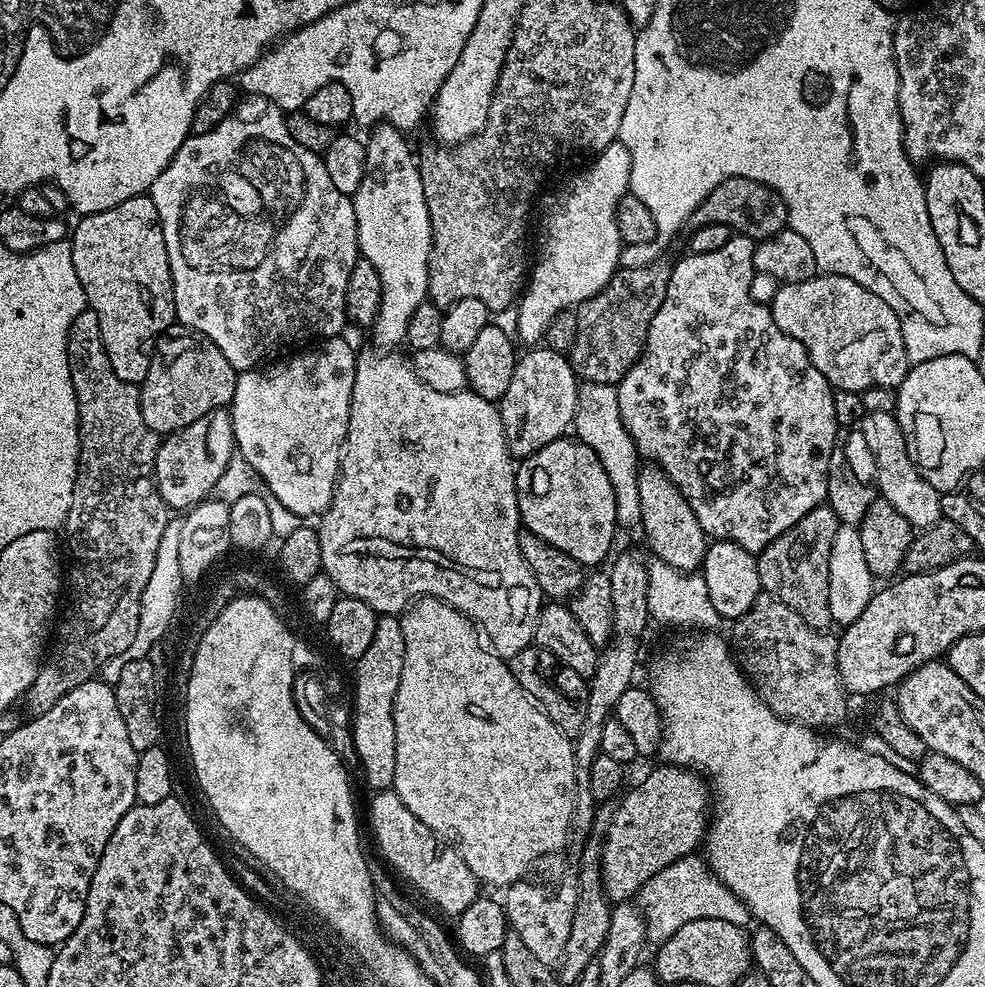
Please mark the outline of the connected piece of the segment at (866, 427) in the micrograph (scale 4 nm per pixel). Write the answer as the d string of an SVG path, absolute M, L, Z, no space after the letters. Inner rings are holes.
M869 412L865 415L864 421L858 425L859 432L860 440L864 443L869 458L872 459L870 483L878 493L879 499L890 502L890 506L894 506L894 510L898 510L898 514L902 514L902 518L906 518L906 522L910 522L913 529L923 530L938 523L942 518L940 511L942 493L934 486L930 486L930 482L926 482L926 478L922 478L922 474L916 468L916 463L910 458L906 438L902 434L900 423L896 420L895 415L891 412Z

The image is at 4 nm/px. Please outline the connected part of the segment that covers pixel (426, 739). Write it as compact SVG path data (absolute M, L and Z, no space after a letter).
M422 596L409 603L406 611L400 616L400 625L402 638L406 638L406 658L402 662L402 678L398 682L398 690L392 703L396 739L392 788L398 794L398 798L406 802L406 810L410 810L410 814L414 814L418 822L422 822L445 844L451 844L456 849L462 862L470 866L481 885L517 884L529 875L527 872L531 870L535 860L562 851L564 843L568 840L568 832L570 836L573 831L572 816L576 813L576 749L573 741L564 736L562 730L558 730L558 726L554 726L551 718L544 713L544 709L526 690L522 690L522 686L514 678L511 667L495 652L485 647L472 621L457 608L450 607L445 600L437 600L435 596Z

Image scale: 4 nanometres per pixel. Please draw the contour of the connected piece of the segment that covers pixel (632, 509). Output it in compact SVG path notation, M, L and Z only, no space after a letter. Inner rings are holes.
M584 382L579 385L579 390L574 421L575 435L586 446L590 446L594 454L598 454L598 462L602 462L606 474L610 477L610 484L614 486L617 525L621 529L635 529L642 514L642 498L638 496L638 474L642 457L622 422L622 414L618 414L618 394L611 384Z

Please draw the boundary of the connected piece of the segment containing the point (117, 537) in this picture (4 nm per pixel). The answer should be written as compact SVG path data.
M85 307L84 312L78 314L78 318L74 318L74 322L68 331L68 365L70 366L70 378L74 382L76 409L80 419L80 461L76 467L74 498L66 521L66 533L68 532L66 552L67 555L68 552L72 555L72 569L69 572L67 569L66 572L66 592L67 595L69 592L72 597L68 600L68 609L65 612L63 609L62 615L55 625L54 639L50 644L50 655L26 693L26 701L28 700L27 715L29 717L46 714L46 710L50 710L50 706L54 706L54 702L66 698L66 694L70 694L70 690L74 690L88 680L93 679L103 669L104 665L113 663L130 646L130 642L136 637L136 631L140 625L140 599L146 588L146 582L150 582L150 574L154 574L154 562L158 558L158 542L162 542L162 534L170 526L170 520L168 520L170 510L162 502L156 485L156 459L158 458L161 437L154 430L150 430L150 426L146 426L146 422L142 422L139 387L130 382L122 382L122 378L118 378L118 374L114 374L114 370L110 366L110 358L106 358L106 346L102 346L98 314L94 314L94 310L90 307Z

